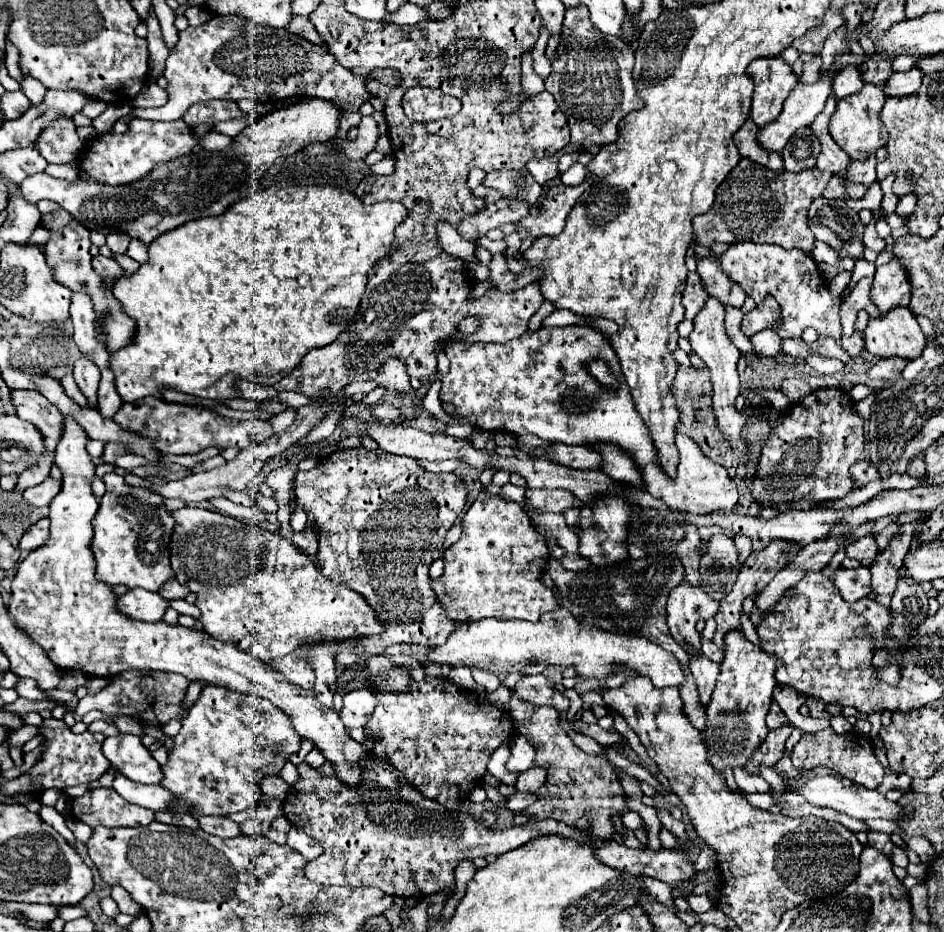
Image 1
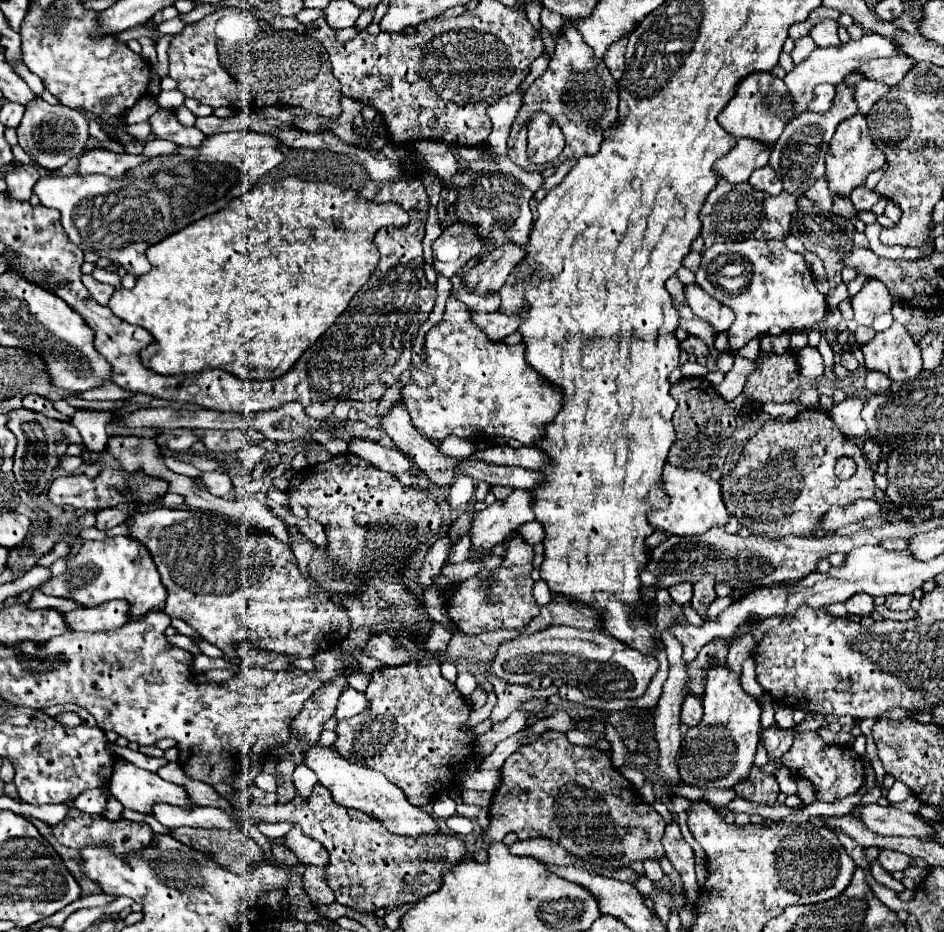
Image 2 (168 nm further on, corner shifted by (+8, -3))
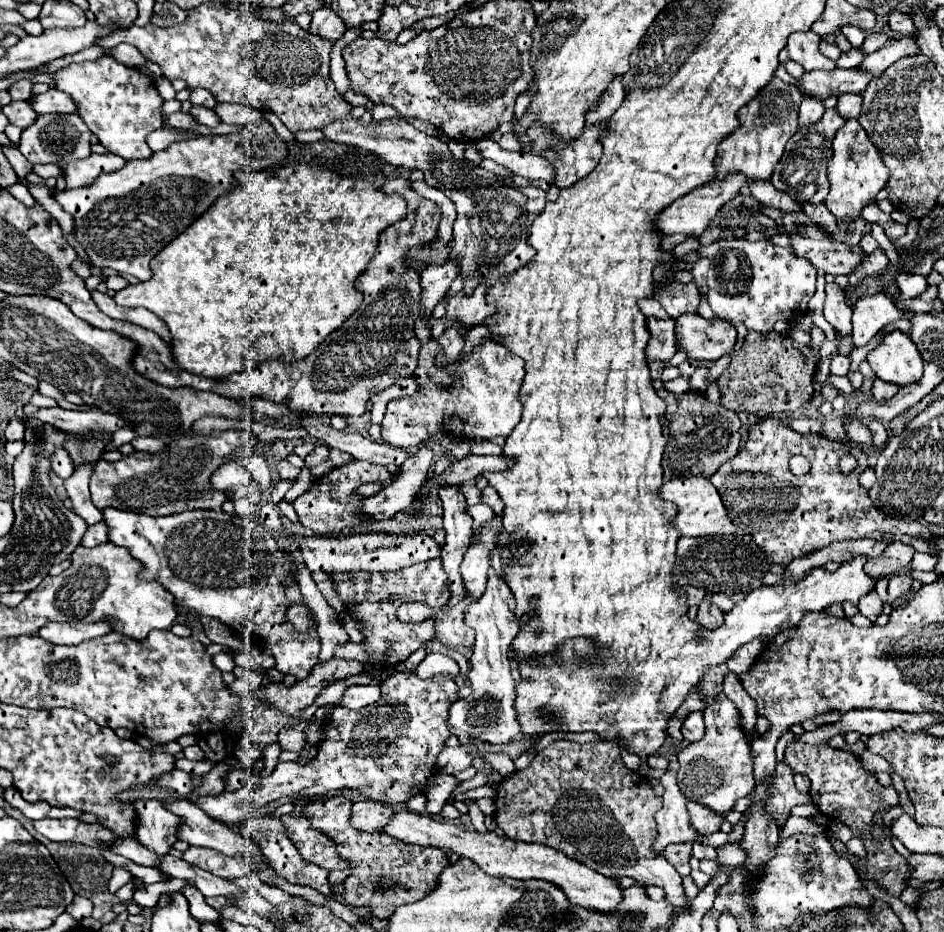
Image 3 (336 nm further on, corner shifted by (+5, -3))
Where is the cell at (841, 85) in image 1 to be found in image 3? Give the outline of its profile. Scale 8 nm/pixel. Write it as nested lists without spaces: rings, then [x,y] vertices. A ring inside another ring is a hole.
[[[804,97],[802,103],[800,103],[800,107],[798,107],[798,127],[800,129],[810,127],[816,121],[820,121],[822,115],[824,115],[822,101],[814,101],[812,97]]]

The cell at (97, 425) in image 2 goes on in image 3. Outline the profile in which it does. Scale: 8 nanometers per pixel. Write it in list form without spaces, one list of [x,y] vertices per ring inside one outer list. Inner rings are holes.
[[[78,469],[78,473],[74,473],[72,477],[68,477],[64,481],[64,487],[68,491],[68,497],[72,501],[72,509],[88,523],[88,525],[96,525],[98,521],[102,521],[102,511],[96,509],[90,501],[90,491],[88,491],[88,481],[90,481],[92,469]]]

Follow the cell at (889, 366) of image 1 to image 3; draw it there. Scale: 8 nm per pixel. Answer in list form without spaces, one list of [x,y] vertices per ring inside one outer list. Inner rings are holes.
[[[876,379],[874,385],[872,385],[872,395],[874,395],[876,401],[890,399],[890,397],[894,397],[896,393],[898,393],[898,385],[890,385],[890,383],[880,381],[880,379]]]

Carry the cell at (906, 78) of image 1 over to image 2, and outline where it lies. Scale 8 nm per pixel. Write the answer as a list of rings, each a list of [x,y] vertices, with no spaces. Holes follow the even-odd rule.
[[[861,81],[857,83],[855,87],[855,101],[859,105],[859,111],[863,115],[867,115],[871,111],[871,107],[881,99],[881,97],[887,97],[889,93],[889,85],[885,85],[883,81]]]

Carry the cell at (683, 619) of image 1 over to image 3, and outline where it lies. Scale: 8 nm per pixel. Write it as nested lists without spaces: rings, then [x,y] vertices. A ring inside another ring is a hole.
[[[668,771],[662,779],[664,785],[664,807],[656,813],[656,839],[652,843],[654,853],[662,853],[668,845],[672,843],[702,843],[710,847],[720,847],[726,843],[728,835],[722,831],[716,831],[716,841],[712,837],[704,837],[690,829],[690,821],[686,821],[686,797],[682,797],[678,783],[676,783],[676,773]]]

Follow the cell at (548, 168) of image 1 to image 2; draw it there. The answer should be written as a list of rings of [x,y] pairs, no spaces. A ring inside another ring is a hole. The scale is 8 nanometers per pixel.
[[[565,19],[563,33],[555,41],[555,53],[549,61],[549,67],[541,77],[537,77],[527,89],[527,97],[523,97],[523,113],[515,119],[515,123],[507,141],[509,159],[515,161],[525,171],[535,171],[535,165],[527,165],[527,117],[533,111],[543,111],[555,119],[565,135],[565,149],[561,159],[597,153],[603,141],[603,133],[613,127],[619,119],[619,85],[607,69],[603,57],[595,57],[595,51],[583,41],[581,33]]]

